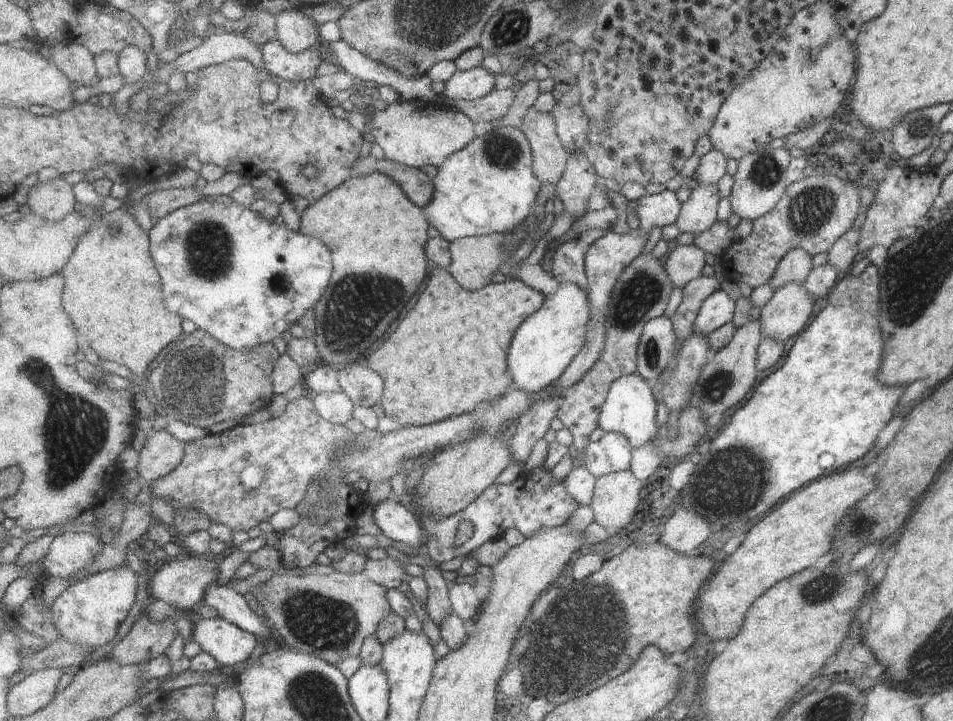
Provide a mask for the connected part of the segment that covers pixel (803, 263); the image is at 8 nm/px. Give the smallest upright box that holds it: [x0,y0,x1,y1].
[768,248,813,290]

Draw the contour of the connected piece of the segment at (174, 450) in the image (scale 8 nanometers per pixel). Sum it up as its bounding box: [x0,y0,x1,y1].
[136,429,186,483]

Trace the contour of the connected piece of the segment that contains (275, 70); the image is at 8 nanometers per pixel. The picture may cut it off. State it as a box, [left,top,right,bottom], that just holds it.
[262,39,324,83]

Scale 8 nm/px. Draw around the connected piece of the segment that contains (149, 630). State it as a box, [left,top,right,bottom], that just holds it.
[109,614,177,666]

